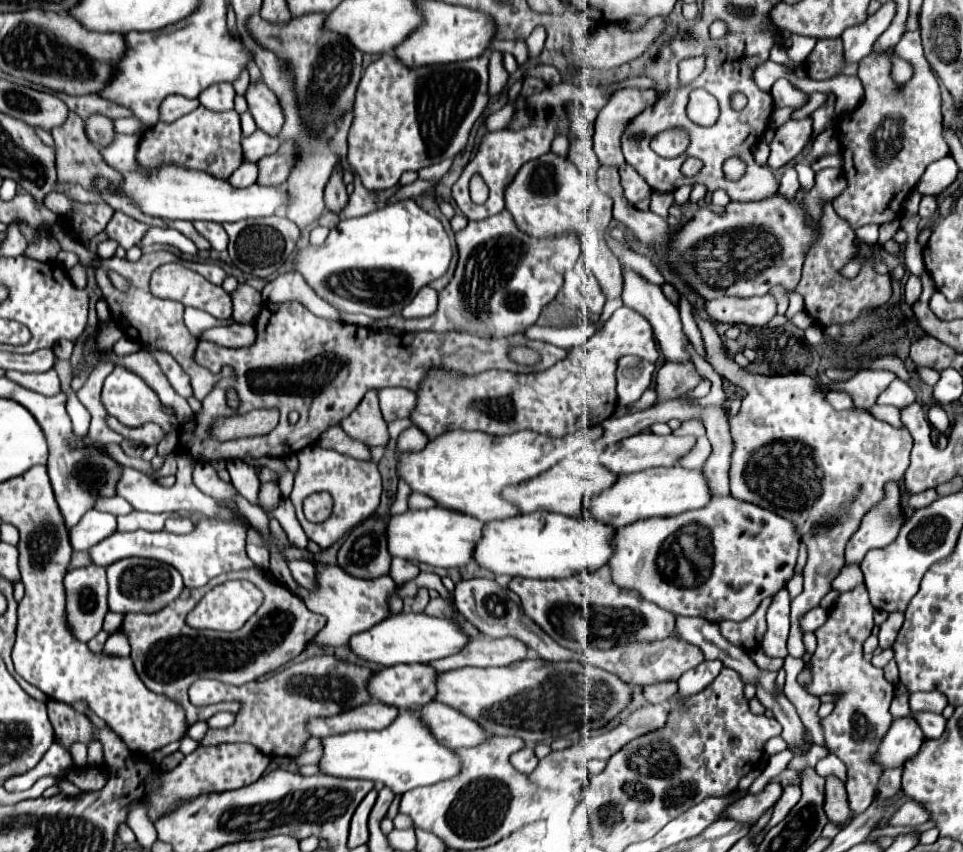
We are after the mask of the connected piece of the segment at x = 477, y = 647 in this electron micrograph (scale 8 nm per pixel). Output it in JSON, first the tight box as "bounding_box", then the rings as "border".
{"bounding_box":[430,636,530,672],"border":[[[506,636],[496,640],[488,640],[488,638],[472,640],[466,652],[458,652],[454,656],[434,660],[430,664],[434,664],[438,672],[448,672],[464,666],[480,666],[480,668],[508,666],[518,660],[526,660],[528,656],[530,656],[530,648],[524,642],[520,642],[514,636]]]}

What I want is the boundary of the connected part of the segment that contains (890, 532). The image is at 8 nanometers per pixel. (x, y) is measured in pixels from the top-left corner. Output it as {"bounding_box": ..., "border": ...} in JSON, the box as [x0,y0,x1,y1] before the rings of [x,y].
{"bounding_box":[846,484,904,564],"border":[[[890,484],[890,488],[886,488],[886,500],[878,508],[874,508],[874,512],[868,512],[864,516],[858,532],[852,536],[846,548],[848,564],[860,564],[868,550],[884,548],[898,536],[898,528],[904,524],[898,488],[900,484]]]}

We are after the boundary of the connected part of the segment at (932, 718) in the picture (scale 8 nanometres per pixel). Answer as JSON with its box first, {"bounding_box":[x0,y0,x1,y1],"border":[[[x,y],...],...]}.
{"bounding_box":[912,712,946,738],"border":[[[918,712],[912,714],[914,718],[918,718],[918,724],[924,732],[926,738],[938,738],[942,736],[944,728],[946,728],[946,718],[942,714],[932,714],[932,712]]]}

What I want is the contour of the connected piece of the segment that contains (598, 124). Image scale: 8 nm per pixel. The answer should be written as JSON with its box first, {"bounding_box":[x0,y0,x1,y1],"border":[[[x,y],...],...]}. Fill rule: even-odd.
{"bounding_box":[593,88,658,168],"border":[[[622,88],[620,92],[616,92],[612,96],[612,100],[600,110],[594,125],[593,149],[602,165],[618,168],[624,162],[622,134],[626,132],[626,128],[634,120],[634,116],[638,116],[646,108],[652,108],[656,102],[658,102],[658,92],[652,88],[648,88],[648,90],[644,90],[644,88]]]}

